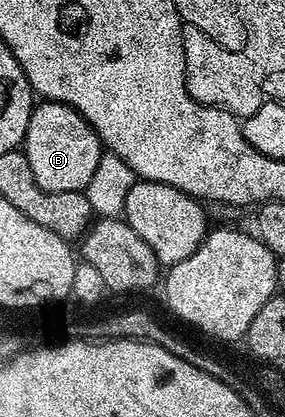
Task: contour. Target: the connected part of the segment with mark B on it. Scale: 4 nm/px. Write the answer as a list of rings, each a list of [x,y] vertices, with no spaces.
[[[44,100],[32,109],[22,151],[26,162],[30,162],[30,174],[34,174],[34,182],[38,182],[42,190],[83,192],[98,167],[102,145],[96,131],[77,108],[57,100]]]

